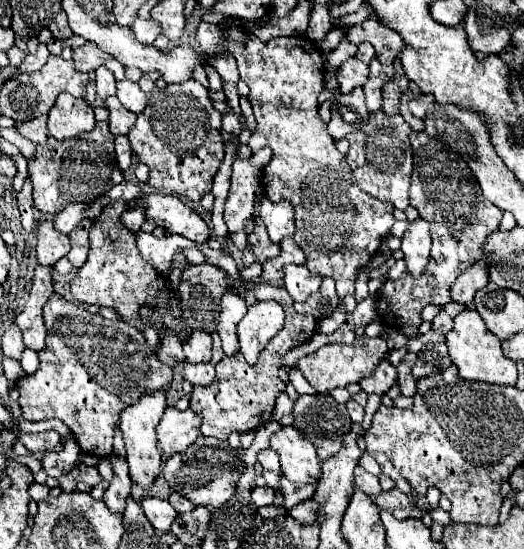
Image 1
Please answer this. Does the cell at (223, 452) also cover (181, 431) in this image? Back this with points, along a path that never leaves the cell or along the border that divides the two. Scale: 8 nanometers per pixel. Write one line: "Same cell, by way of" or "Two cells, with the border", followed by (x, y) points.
Two cells, with the border (165, 457), (183, 453), (183, 451), (189, 448), (191, 443), (197, 440), (200, 434)

